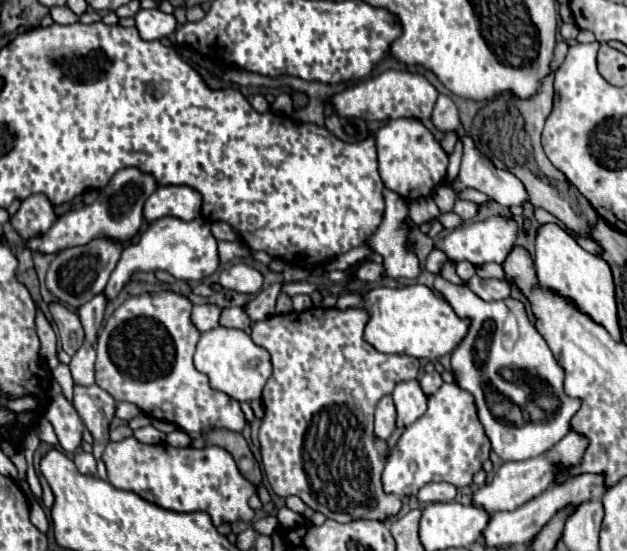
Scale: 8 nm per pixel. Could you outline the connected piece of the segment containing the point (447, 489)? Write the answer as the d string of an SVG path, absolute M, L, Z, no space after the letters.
M427 483L419 489L417 499L423 503L437 503L437 501L453 501L457 489L451 483Z

